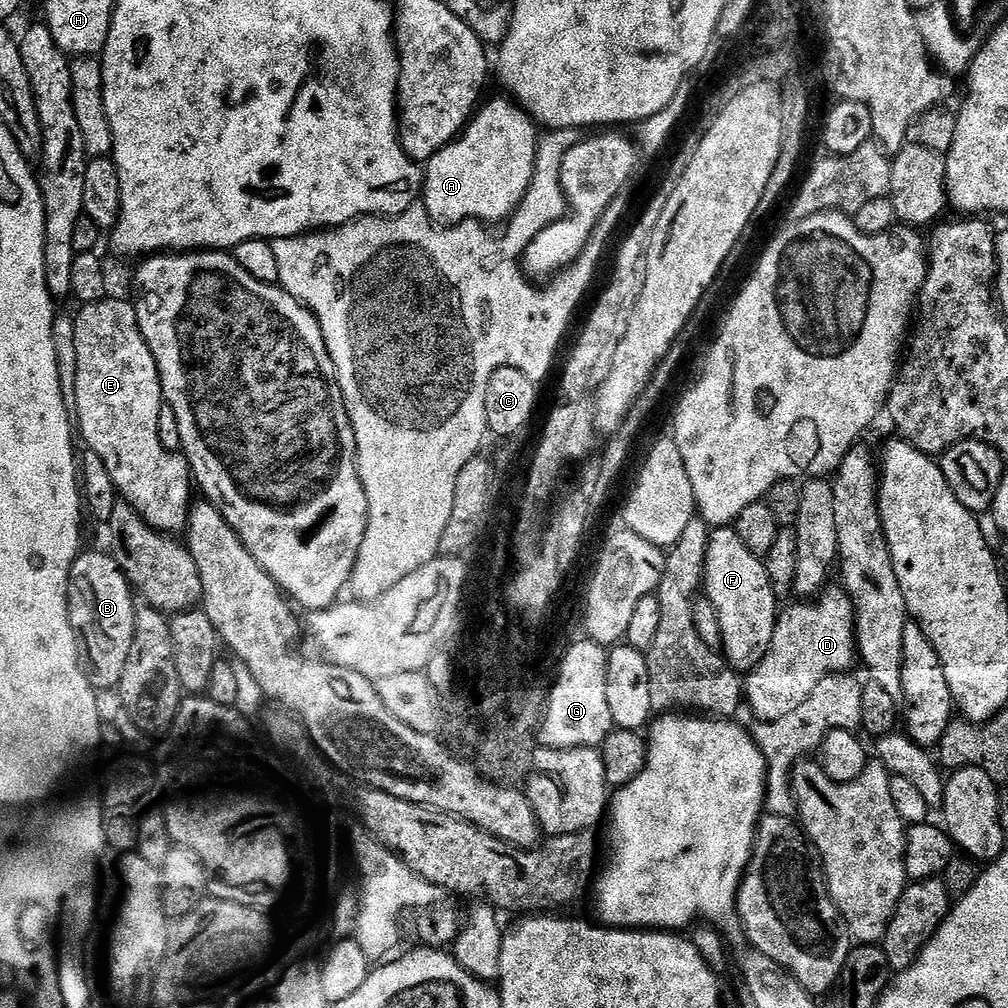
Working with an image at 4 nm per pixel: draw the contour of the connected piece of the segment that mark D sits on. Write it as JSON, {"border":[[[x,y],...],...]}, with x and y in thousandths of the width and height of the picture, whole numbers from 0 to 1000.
{"border":[[[821,581],[809,593],[801,597],[790,597],[782,604],[777,604],[776,617],[771,618],[768,625],[768,633],[760,645],[760,649],[751,657],[749,663],[745,664],[740,671],[740,698],[750,705],[751,715],[765,715],[776,712],[786,704],[791,704],[796,696],[804,690],[808,681],[812,680],[813,674],[819,673],[825,668],[840,668],[844,659],[851,655],[849,638],[849,621],[845,605],[845,595],[841,592],[836,582]]]}

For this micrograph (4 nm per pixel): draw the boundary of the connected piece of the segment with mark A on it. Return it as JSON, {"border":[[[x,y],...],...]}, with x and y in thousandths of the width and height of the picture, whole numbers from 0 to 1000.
{"border":[[[481,98],[456,134],[423,160],[419,203],[434,223],[445,224],[460,218],[500,220],[518,200],[532,168],[534,127],[515,103],[499,98]]]}

